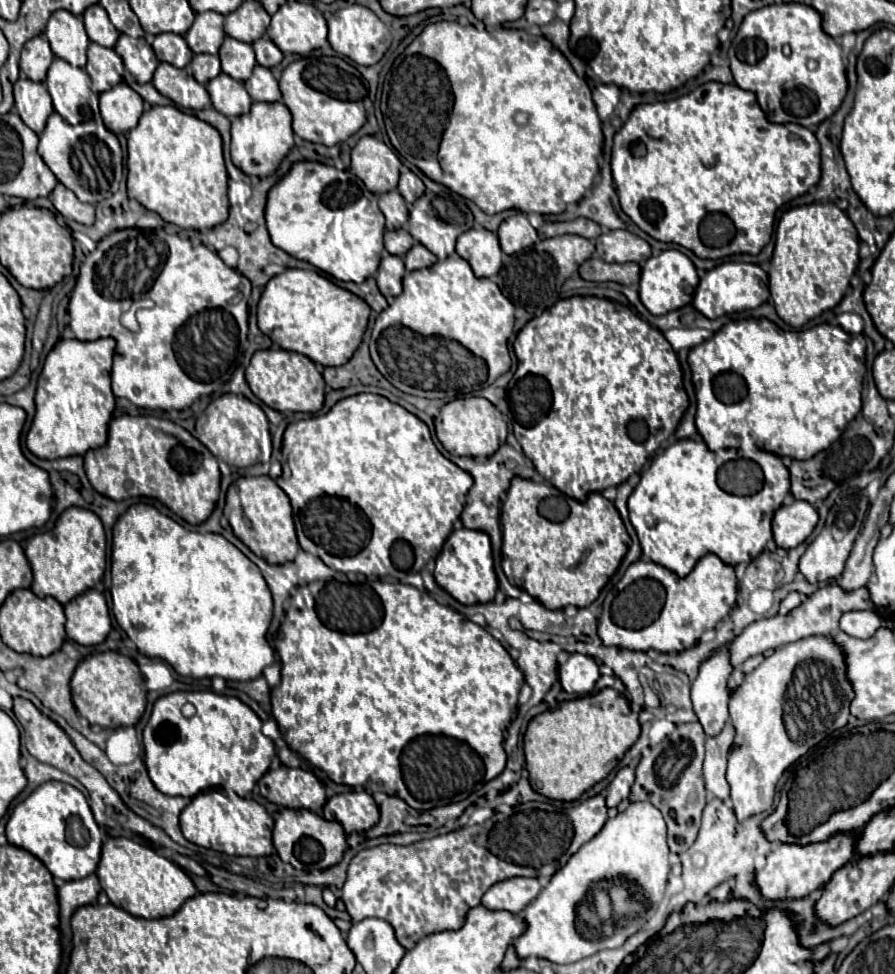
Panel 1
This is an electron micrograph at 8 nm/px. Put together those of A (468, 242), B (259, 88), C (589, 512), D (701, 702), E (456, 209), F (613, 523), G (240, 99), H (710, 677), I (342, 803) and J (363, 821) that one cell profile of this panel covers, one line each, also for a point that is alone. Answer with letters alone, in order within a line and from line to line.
A
B
C F
D H
E
G
I J

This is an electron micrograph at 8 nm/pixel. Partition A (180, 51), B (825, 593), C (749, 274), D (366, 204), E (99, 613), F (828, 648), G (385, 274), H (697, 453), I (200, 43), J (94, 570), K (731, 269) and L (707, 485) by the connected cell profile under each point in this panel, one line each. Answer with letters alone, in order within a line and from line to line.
A
B
C K
D
E
F
G
H L
I
J

